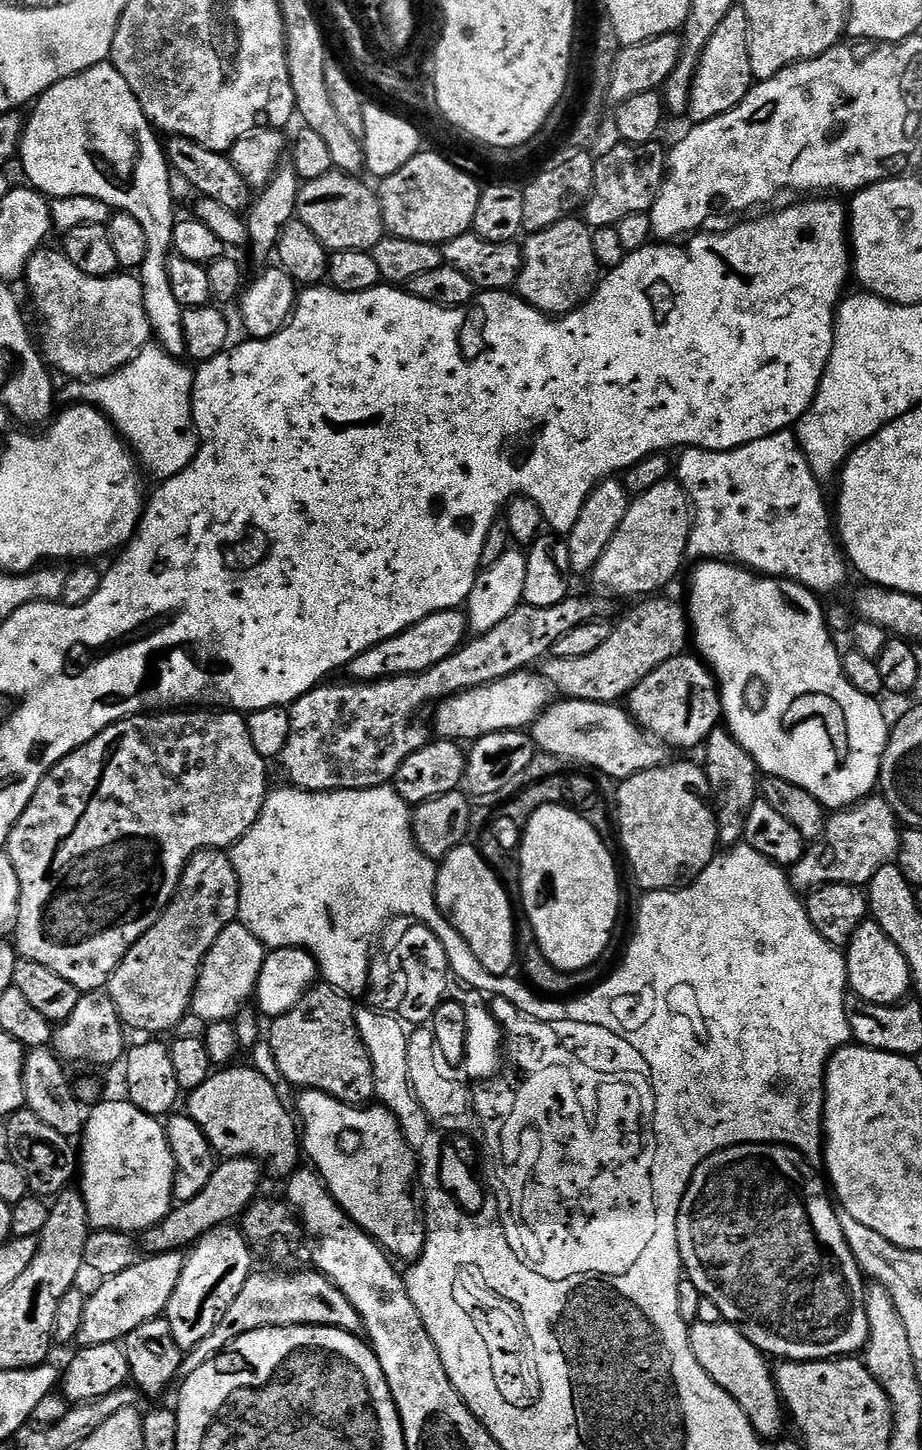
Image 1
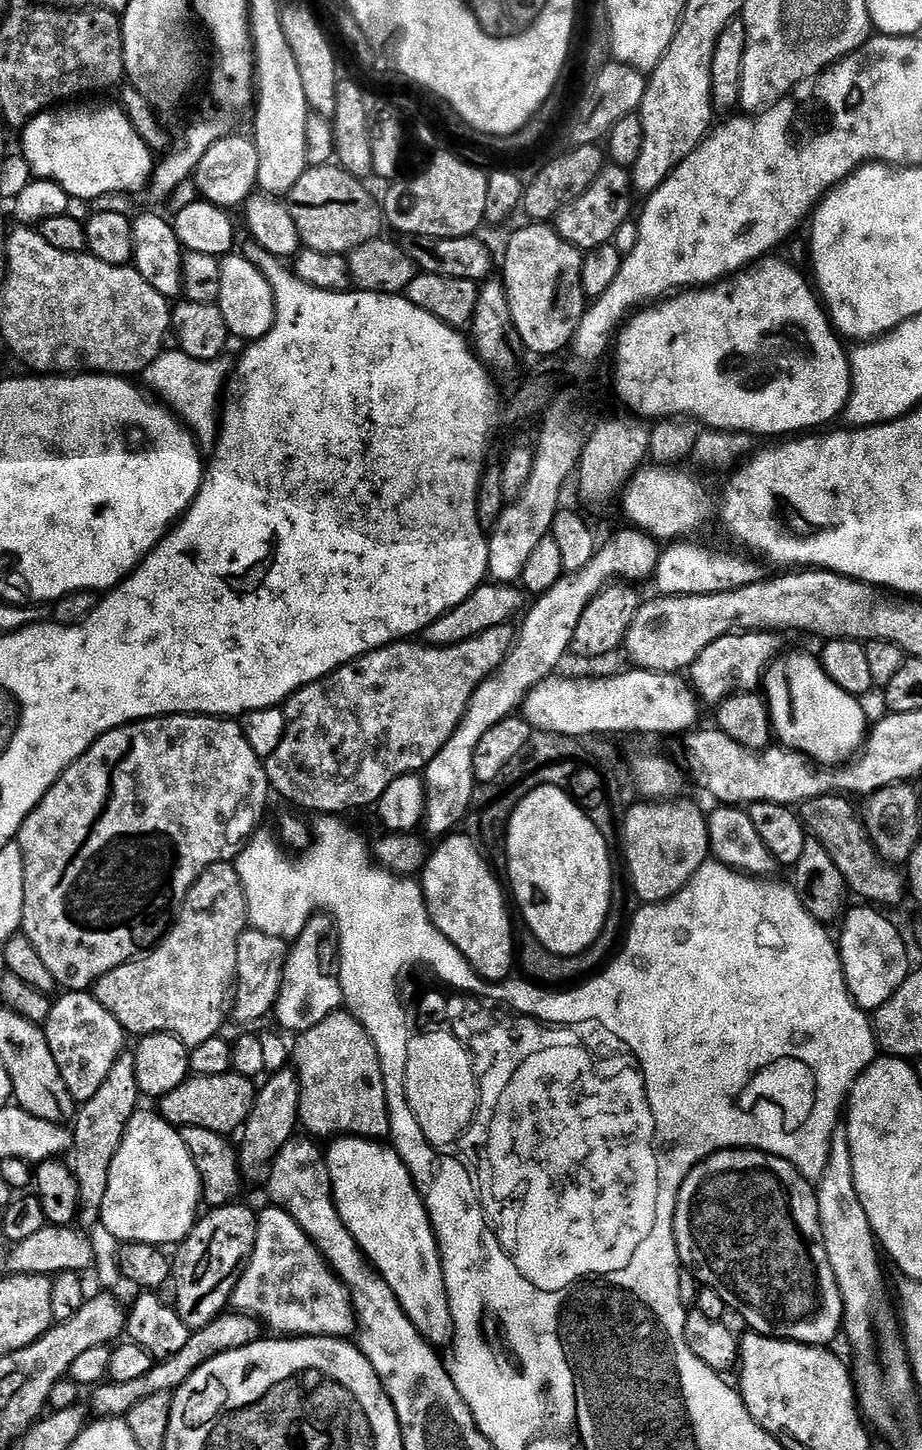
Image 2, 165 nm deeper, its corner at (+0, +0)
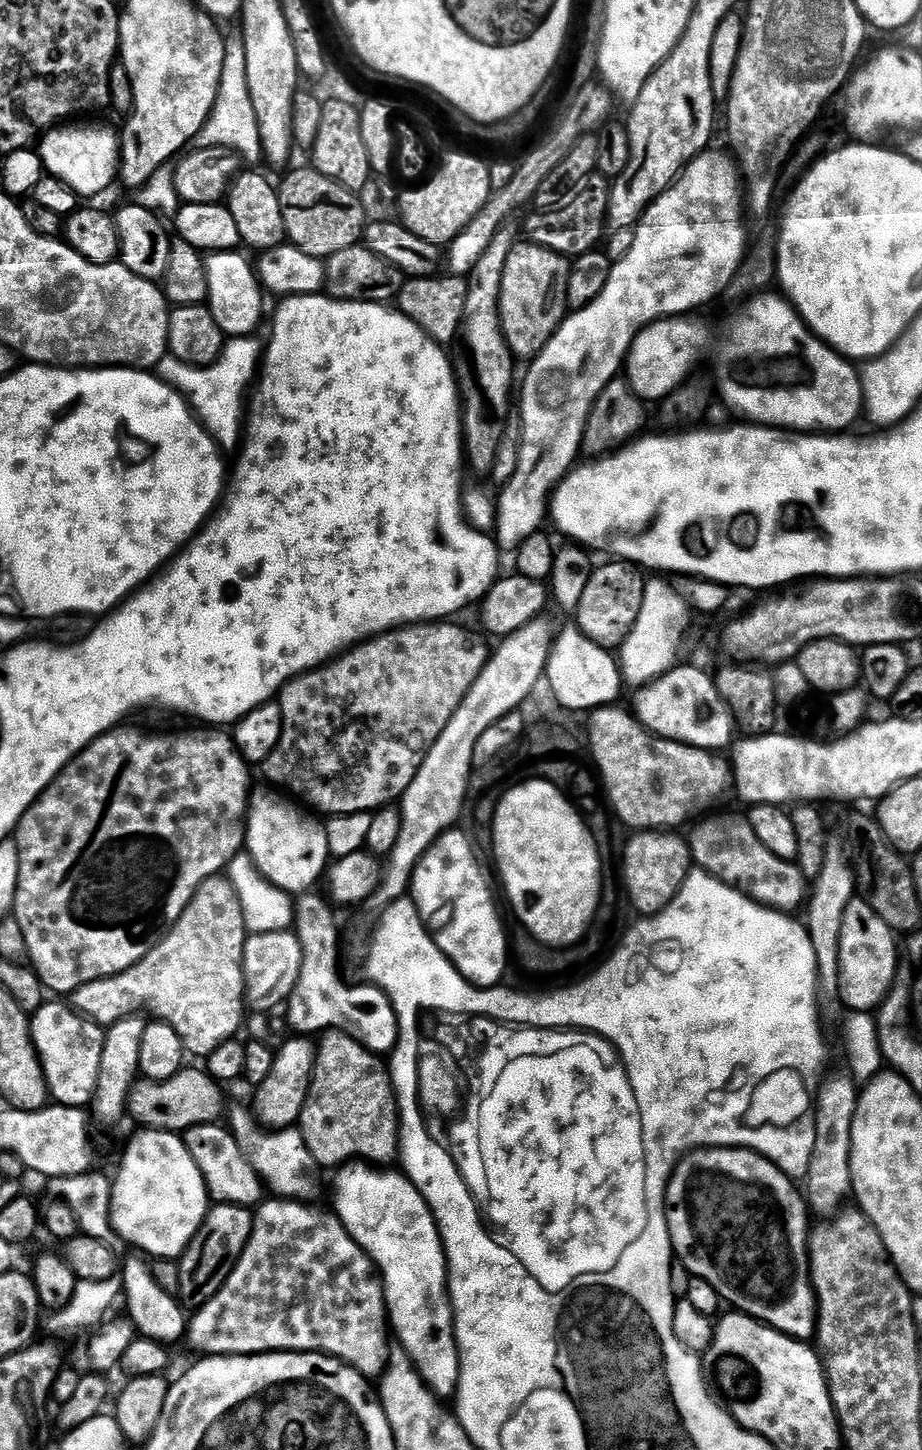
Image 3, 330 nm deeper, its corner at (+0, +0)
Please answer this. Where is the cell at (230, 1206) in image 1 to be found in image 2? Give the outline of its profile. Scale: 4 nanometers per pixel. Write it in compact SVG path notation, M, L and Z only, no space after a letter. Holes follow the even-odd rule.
M295 1071L276 1072L263 1085L259 1085L256 1101L250 1110L248 1120L244 1123L242 1135L238 1140L238 1159L243 1179L256 1180L265 1175L271 1168L273 1160L286 1146L286 1142L293 1139L295 1128L300 1119L300 1080Z

